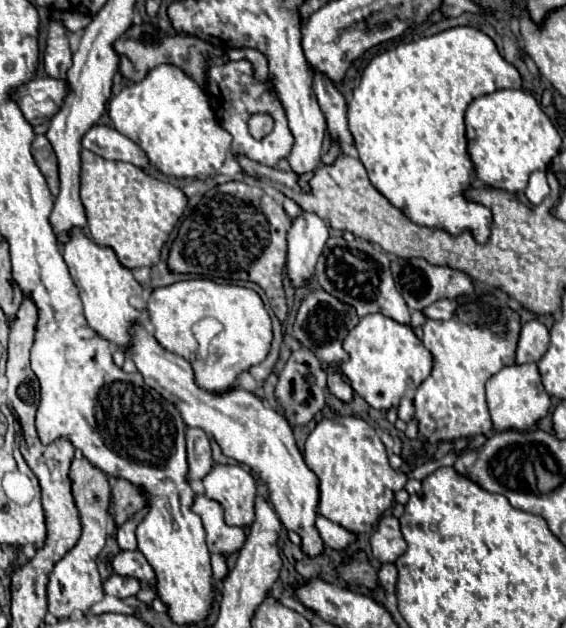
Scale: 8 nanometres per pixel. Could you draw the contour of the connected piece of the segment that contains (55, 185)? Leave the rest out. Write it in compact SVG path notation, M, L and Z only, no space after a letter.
M43 134L35 136L33 140L33 158L41 170L41 174L47 180L47 186L51 190L53 196L59 194L59 176L57 176L57 158L51 150L51 144L47 142L47 138Z

